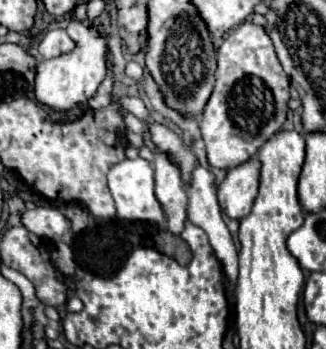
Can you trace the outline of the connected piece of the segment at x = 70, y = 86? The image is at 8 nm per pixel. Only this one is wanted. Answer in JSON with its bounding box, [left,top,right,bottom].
[34,20,108,112]

